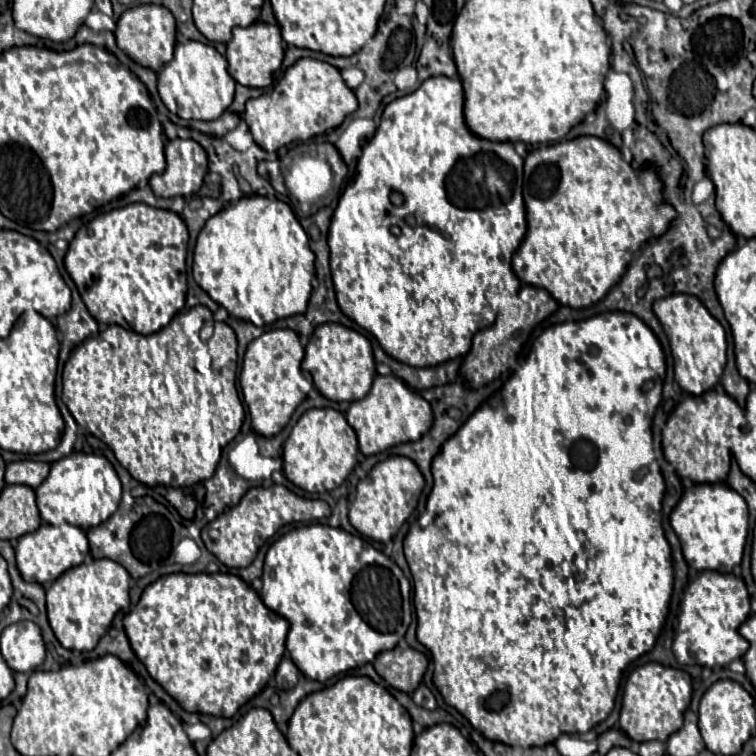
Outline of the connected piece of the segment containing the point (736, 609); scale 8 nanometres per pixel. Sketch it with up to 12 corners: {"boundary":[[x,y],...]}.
{"boundary":[[701,572],[685,590],[679,664],[725,666],[749,642],[745,582]]}

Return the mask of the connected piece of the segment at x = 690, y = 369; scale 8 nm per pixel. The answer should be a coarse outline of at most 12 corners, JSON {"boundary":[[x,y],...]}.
{"boundary":[[691,294],[653,304],[689,394],[711,390],[727,362],[723,326]]}

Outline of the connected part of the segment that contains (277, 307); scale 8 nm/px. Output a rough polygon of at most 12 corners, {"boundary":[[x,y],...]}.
{"boundary":[[253,194],[205,222],[193,278],[259,326],[307,310],[309,236]]}

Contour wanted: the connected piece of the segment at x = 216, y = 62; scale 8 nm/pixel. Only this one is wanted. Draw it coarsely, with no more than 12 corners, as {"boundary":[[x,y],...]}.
{"boundary":[[181,42],[157,72],[163,104],[185,120],[231,106],[227,60]]}

